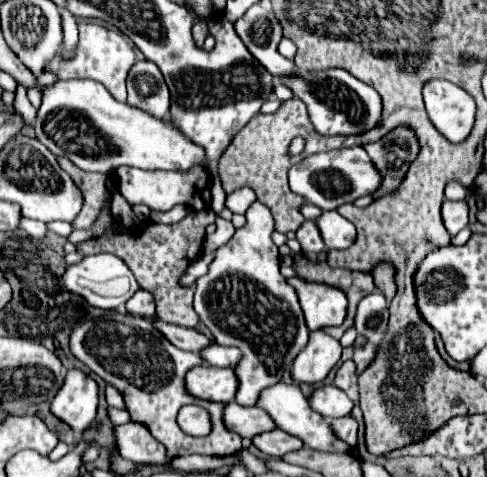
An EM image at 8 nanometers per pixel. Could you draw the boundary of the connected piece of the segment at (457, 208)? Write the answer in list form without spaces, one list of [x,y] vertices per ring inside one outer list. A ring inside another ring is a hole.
[[[446,200],[442,204],[442,220],[450,236],[456,236],[468,224],[468,204],[464,200],[460,202]]]

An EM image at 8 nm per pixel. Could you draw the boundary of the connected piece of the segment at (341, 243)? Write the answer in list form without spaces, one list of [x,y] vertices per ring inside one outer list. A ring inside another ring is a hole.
[[[336,210],[334,212],[324,212],[316,224],[320,226],[320,234],[324,238],[324,244],[328,250],[338,248],[344,250],[354,244],[356,240],[356,228],[350,220],[340,216]]]

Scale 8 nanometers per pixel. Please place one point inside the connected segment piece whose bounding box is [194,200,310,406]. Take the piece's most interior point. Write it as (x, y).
(244, 301)

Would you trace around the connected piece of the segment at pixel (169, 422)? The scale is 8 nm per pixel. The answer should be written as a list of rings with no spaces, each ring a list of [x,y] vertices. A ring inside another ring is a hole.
[[[104,314],[94,320],[86,320],[70,336],[72,354],[90,366],[100,378],[116,386],[128,406],[134,422],[148,426],[154,438],[164,444],[170,458],[186,454],[210,454],[210,456],[230,456],[242,448],[242,438],[228,430],[224,424],[226,404],[200,400],[188,394],[184,376],[190,368],[204,364],[204,358],[196,352],[184,352],[170,344],[162,332],[154,328],[152,320],[126,314]],[[198,404],[212,414],[212,432],[206,438],[194,438],[180,430],[176,416],[180,406]]]

